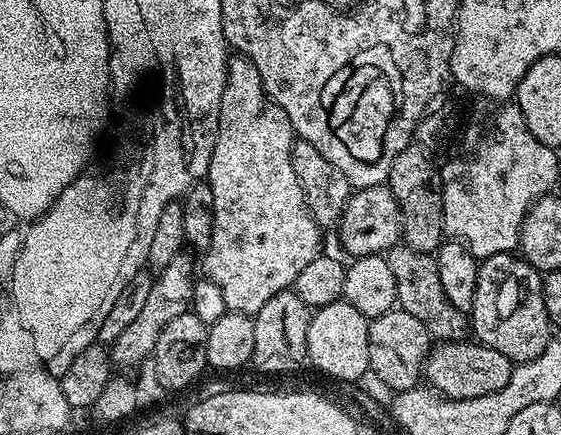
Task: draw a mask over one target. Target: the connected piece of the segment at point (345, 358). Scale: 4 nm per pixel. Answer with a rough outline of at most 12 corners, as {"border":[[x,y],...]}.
{"border":[[344,298],[316,309],[308,363],[327,378],[369,372],[369,320]]}

